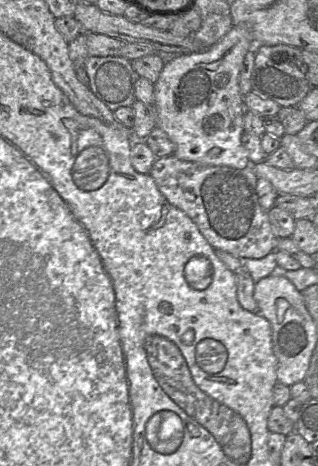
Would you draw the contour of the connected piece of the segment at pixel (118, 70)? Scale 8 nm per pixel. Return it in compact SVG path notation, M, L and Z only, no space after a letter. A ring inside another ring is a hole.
M88 56L84 62L89 89L112 111L133 106L135 86L140 77L132 61L122 56Z

